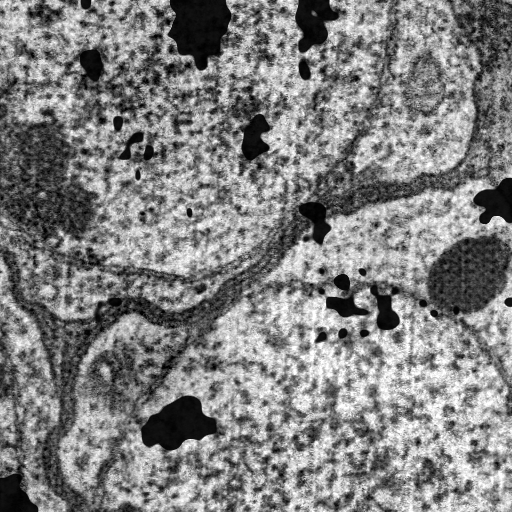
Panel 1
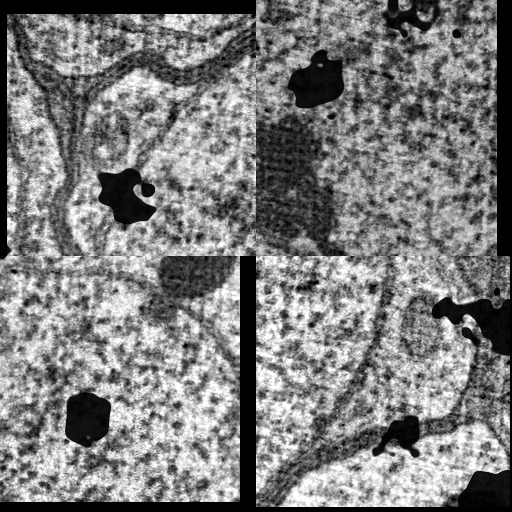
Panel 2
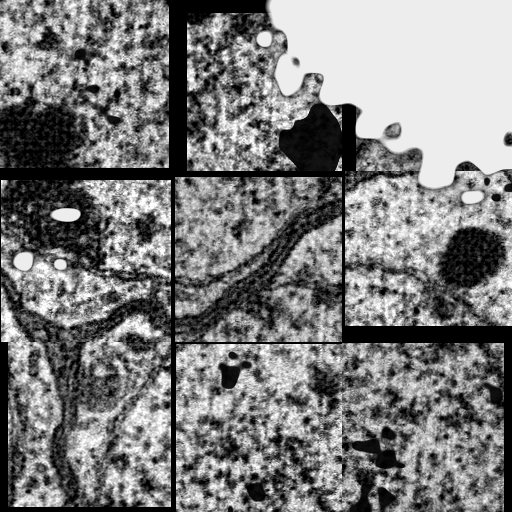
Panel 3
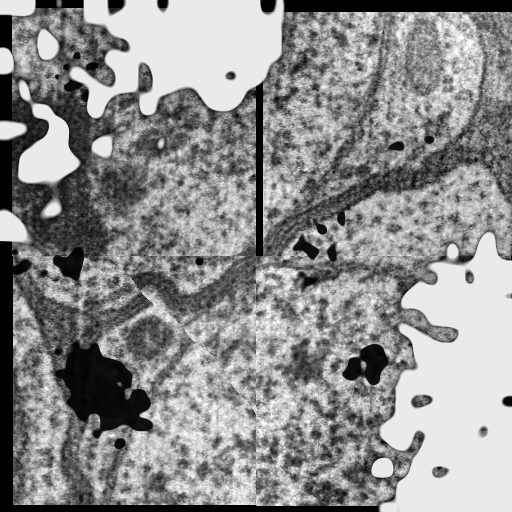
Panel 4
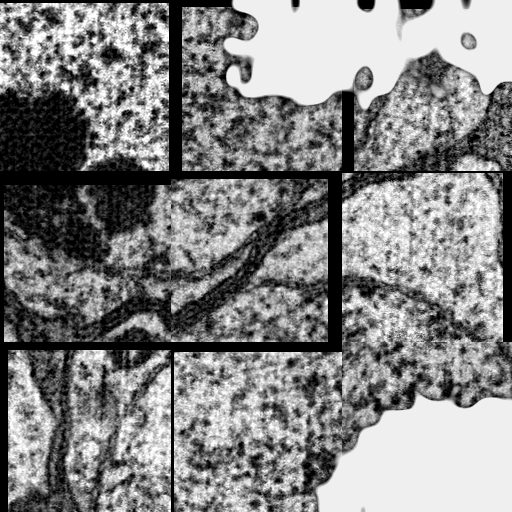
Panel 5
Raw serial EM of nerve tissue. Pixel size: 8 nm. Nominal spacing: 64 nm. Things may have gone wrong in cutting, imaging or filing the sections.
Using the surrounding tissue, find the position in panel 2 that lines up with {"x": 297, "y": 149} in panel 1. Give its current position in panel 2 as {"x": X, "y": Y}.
{"x": 294, "y": 400}

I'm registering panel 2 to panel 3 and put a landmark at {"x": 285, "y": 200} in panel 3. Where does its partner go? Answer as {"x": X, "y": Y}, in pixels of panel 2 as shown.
{"x": 278, "y": 445}

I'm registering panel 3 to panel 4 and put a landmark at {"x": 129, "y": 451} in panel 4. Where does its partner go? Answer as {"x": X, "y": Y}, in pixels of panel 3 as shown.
{"x": 116, "y": 446}

